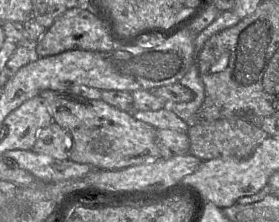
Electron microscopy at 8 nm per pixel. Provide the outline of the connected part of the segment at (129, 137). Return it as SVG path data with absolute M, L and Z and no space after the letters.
M44 90L39 96L45 100L52 122L71 135L71 161L89 164L95 169L118 170L160 158L155 143L156 129L135 119L131 113L121 111L101 99L89 100L69 92Z

